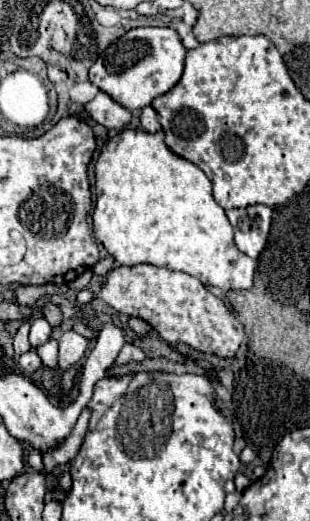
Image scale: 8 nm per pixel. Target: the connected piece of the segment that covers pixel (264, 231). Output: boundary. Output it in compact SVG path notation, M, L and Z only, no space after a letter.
M253 204L247 208L233 208L227 218L235 230L235 244L241 252L257 258L265 248L271 228L271 208L265 204Z

